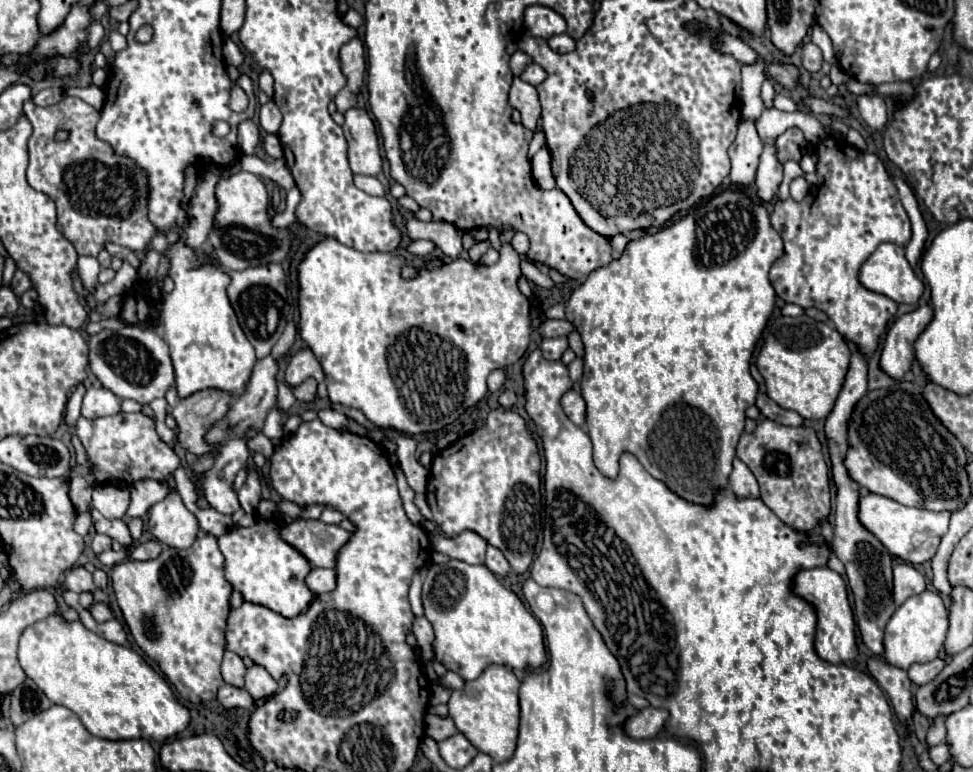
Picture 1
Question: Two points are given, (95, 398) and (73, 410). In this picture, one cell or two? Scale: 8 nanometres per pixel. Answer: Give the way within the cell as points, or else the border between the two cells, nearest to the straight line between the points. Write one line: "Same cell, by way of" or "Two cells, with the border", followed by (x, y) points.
Two cells, with the border (81, 417), (81, 404), (84, 395), (86, 394), (87, 384)

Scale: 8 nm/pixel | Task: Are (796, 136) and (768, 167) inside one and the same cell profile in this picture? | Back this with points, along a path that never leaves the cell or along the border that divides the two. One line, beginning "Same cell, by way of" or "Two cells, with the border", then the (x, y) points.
Two cells, with the border (773, 139), (774, 143), (777, 145), (778, 148), (778, 159), (782, 163), (784, 163)

